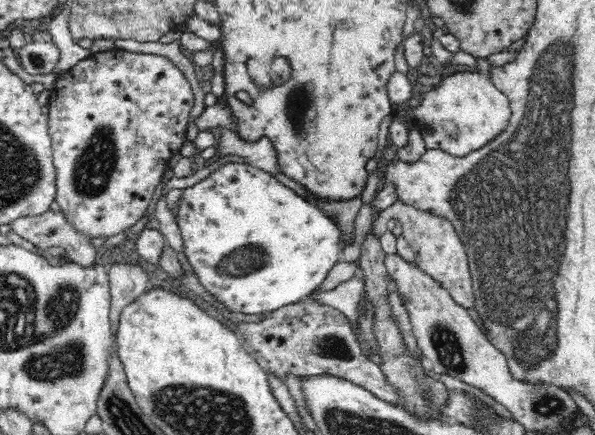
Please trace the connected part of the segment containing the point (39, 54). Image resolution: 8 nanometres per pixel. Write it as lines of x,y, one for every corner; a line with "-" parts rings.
34,41
26,43
22,48
16,50
16,56
22,67
30,75
54,73
60,55
60,50
54,42
38,43

